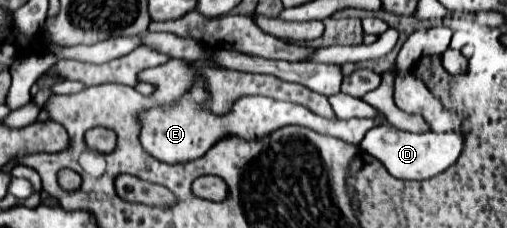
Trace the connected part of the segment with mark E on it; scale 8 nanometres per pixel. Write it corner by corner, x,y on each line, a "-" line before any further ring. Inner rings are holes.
199,79
197,85
187,95
183,95
183,99
179,99
173,107
151,109
151,111
143,113
141,115
141,125
143,125
141,143
143,143
143,147
153,157
157,157
165,163
183,163
183,161
197,159
197,157
205,155
209,151
209,147
217,143
217,139
227,137
227,135
239,135
243,139
259,139
265,133
273,133
285,125
303,125
303,127
309,127
313,131
333,135
349,145
359,145
361,139
365,137
365,133
373,125
383,123
383,119
349,119
349,121
333,119
333,121
329,121
329,119
323,119
323,117
311,113
303,105
279,103
271,97
241,97
241,101
235,101
229,115
219,117
219,115
213,115
201,107
205,101
207,101
207,91
203,85
203,79

